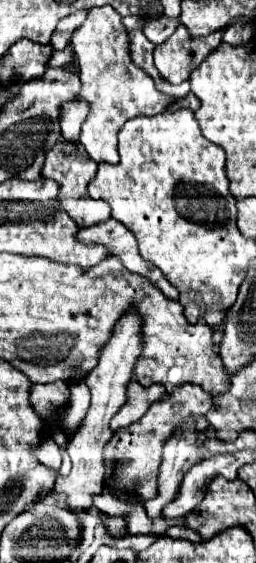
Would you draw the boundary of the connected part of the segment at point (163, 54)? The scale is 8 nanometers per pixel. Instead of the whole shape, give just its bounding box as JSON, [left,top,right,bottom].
[155,25,227,85]

